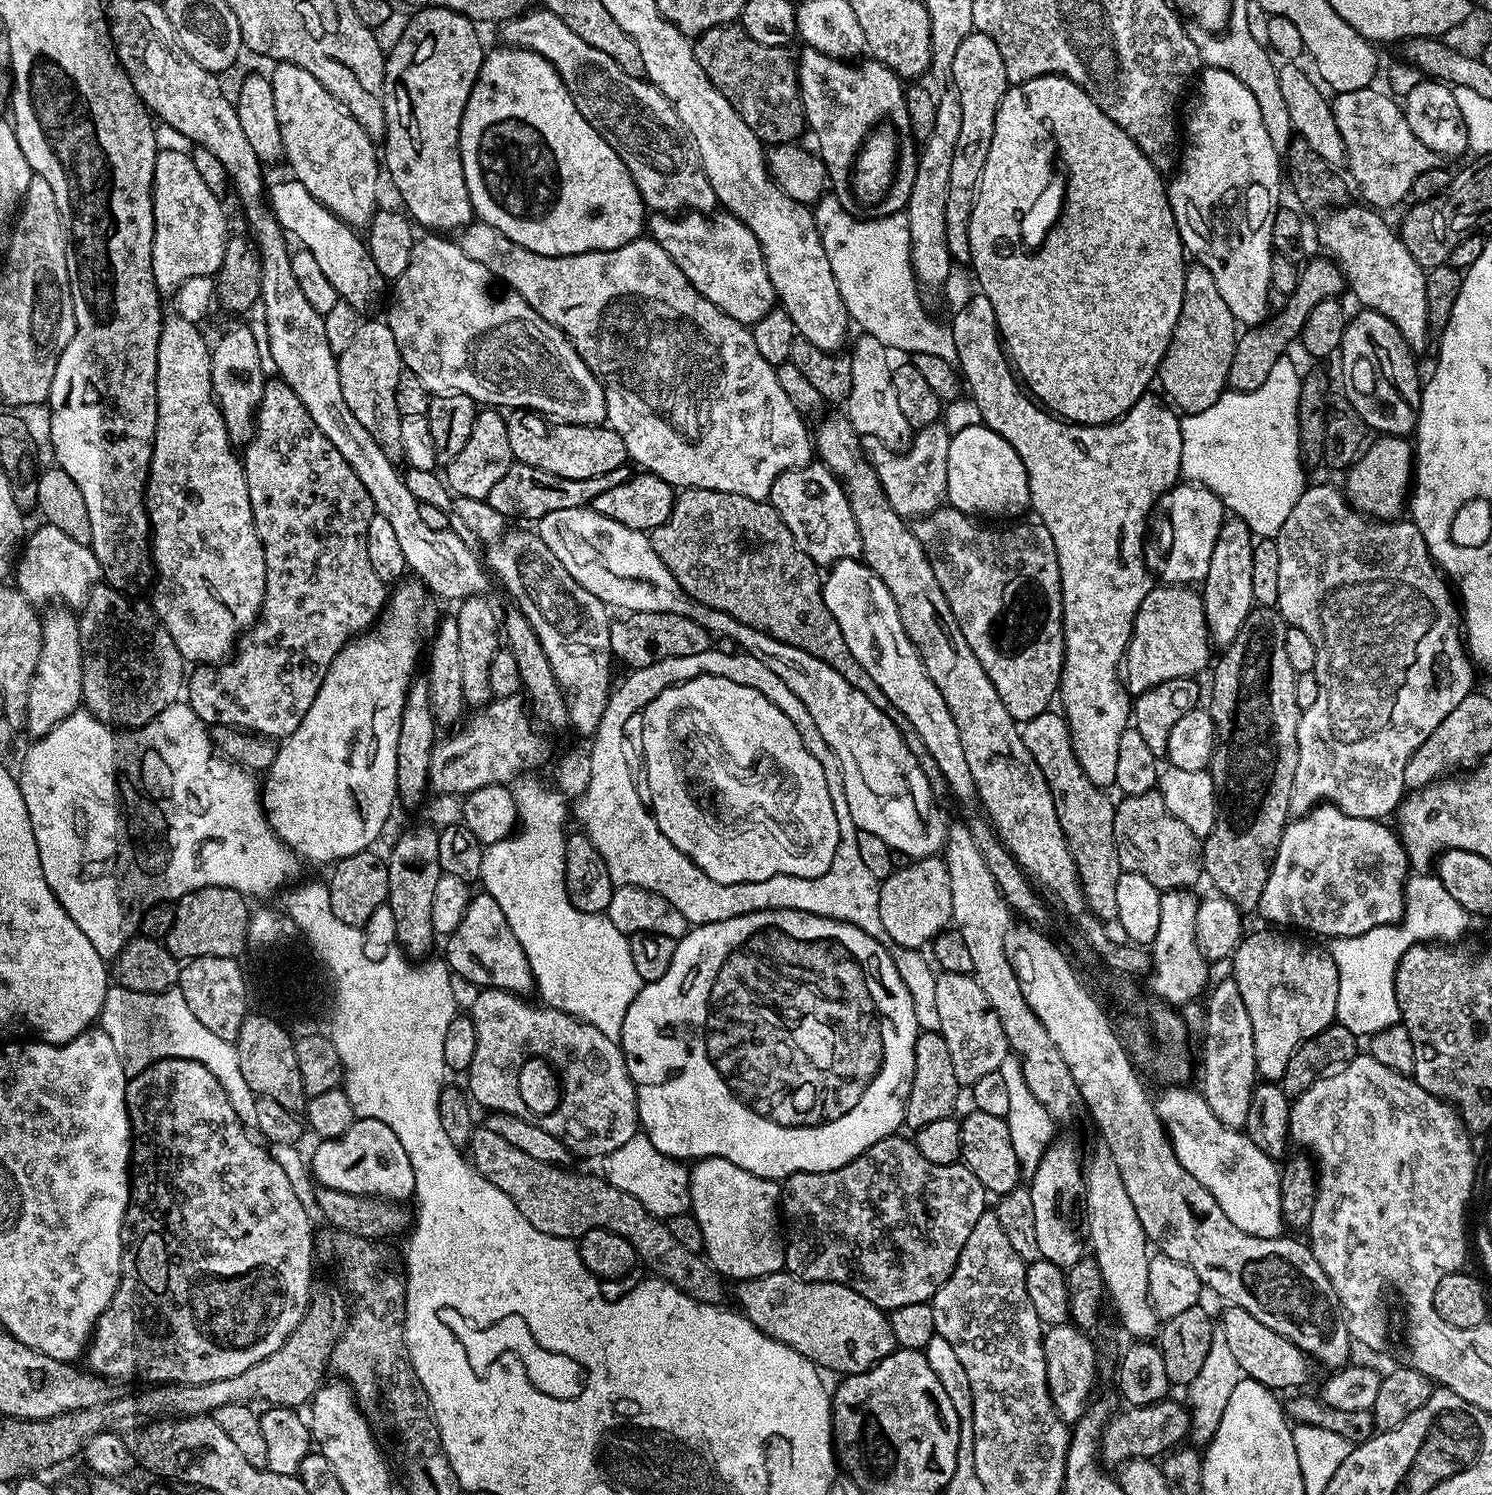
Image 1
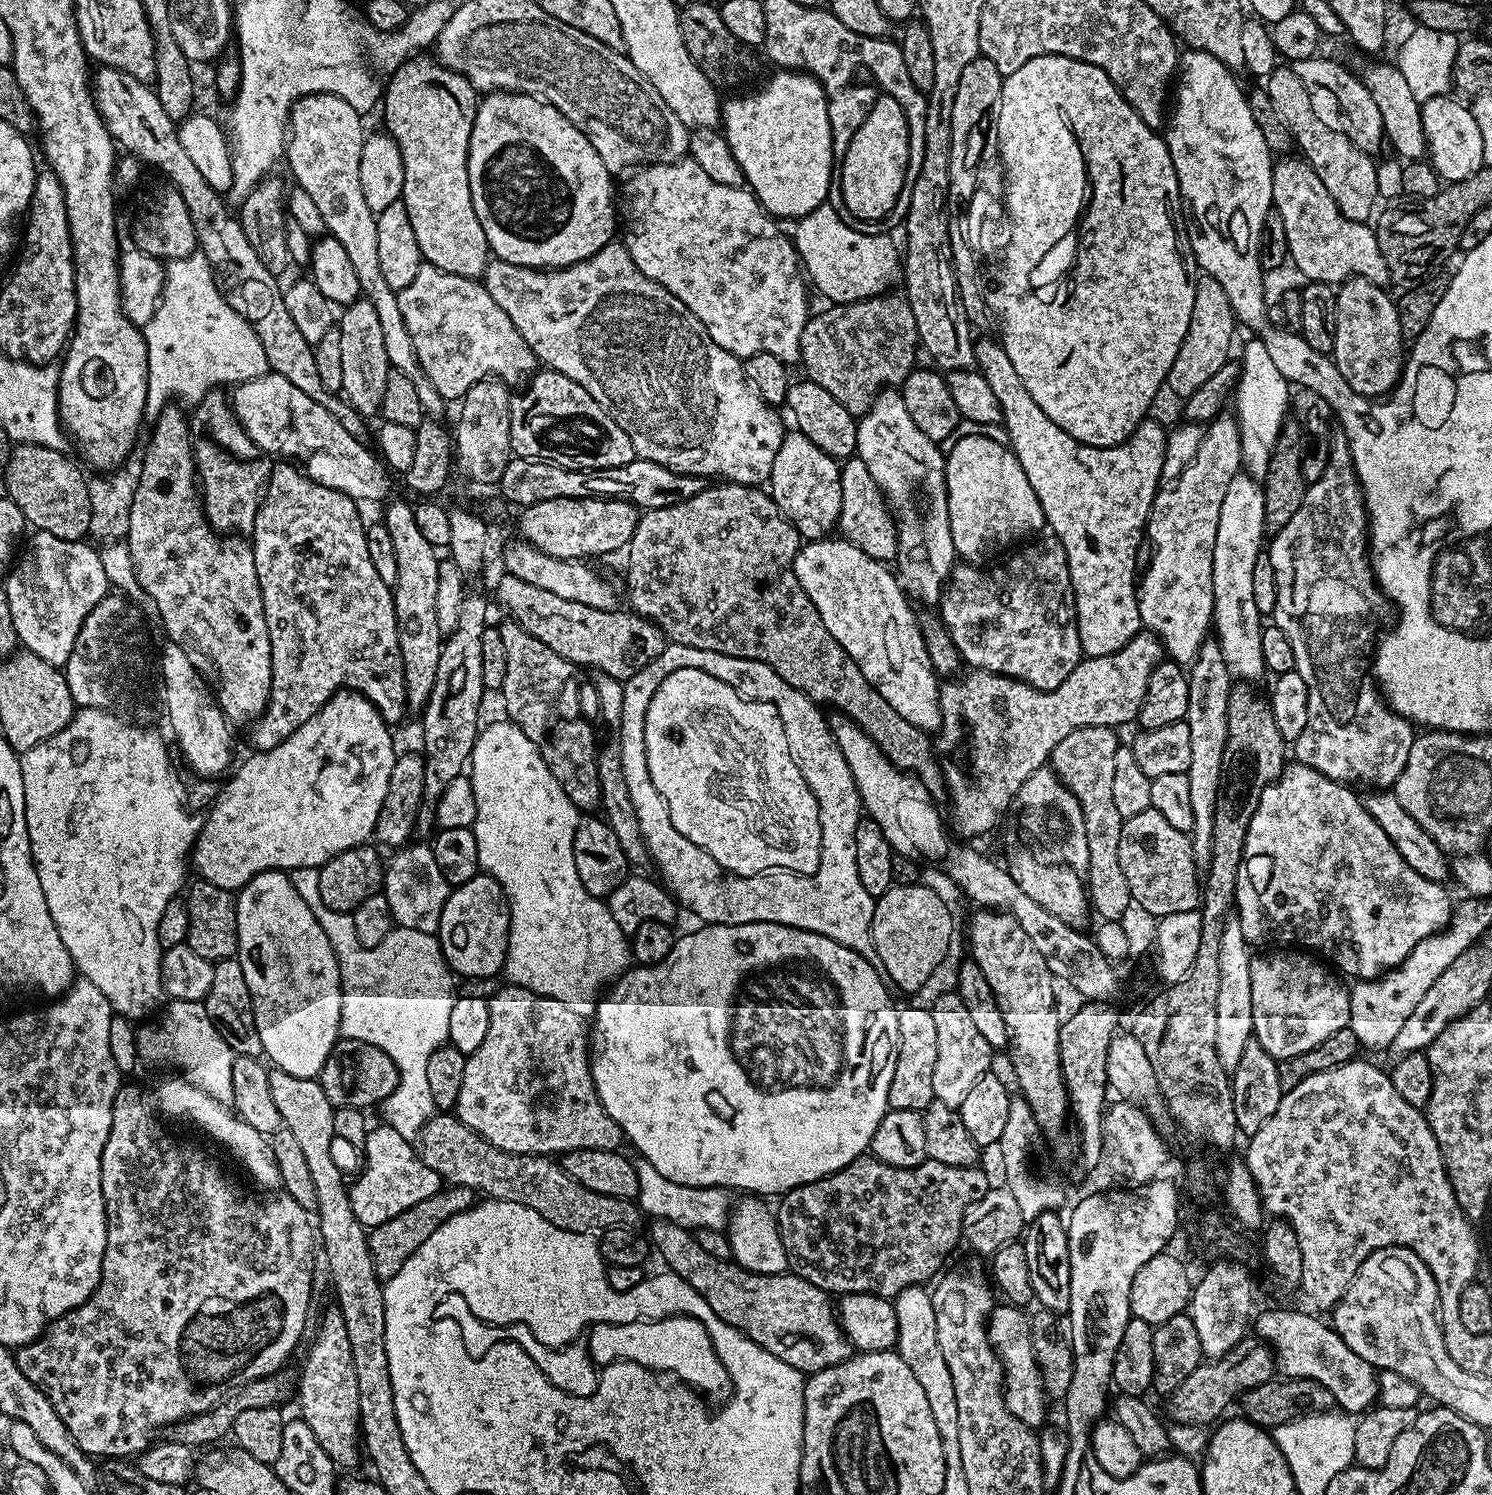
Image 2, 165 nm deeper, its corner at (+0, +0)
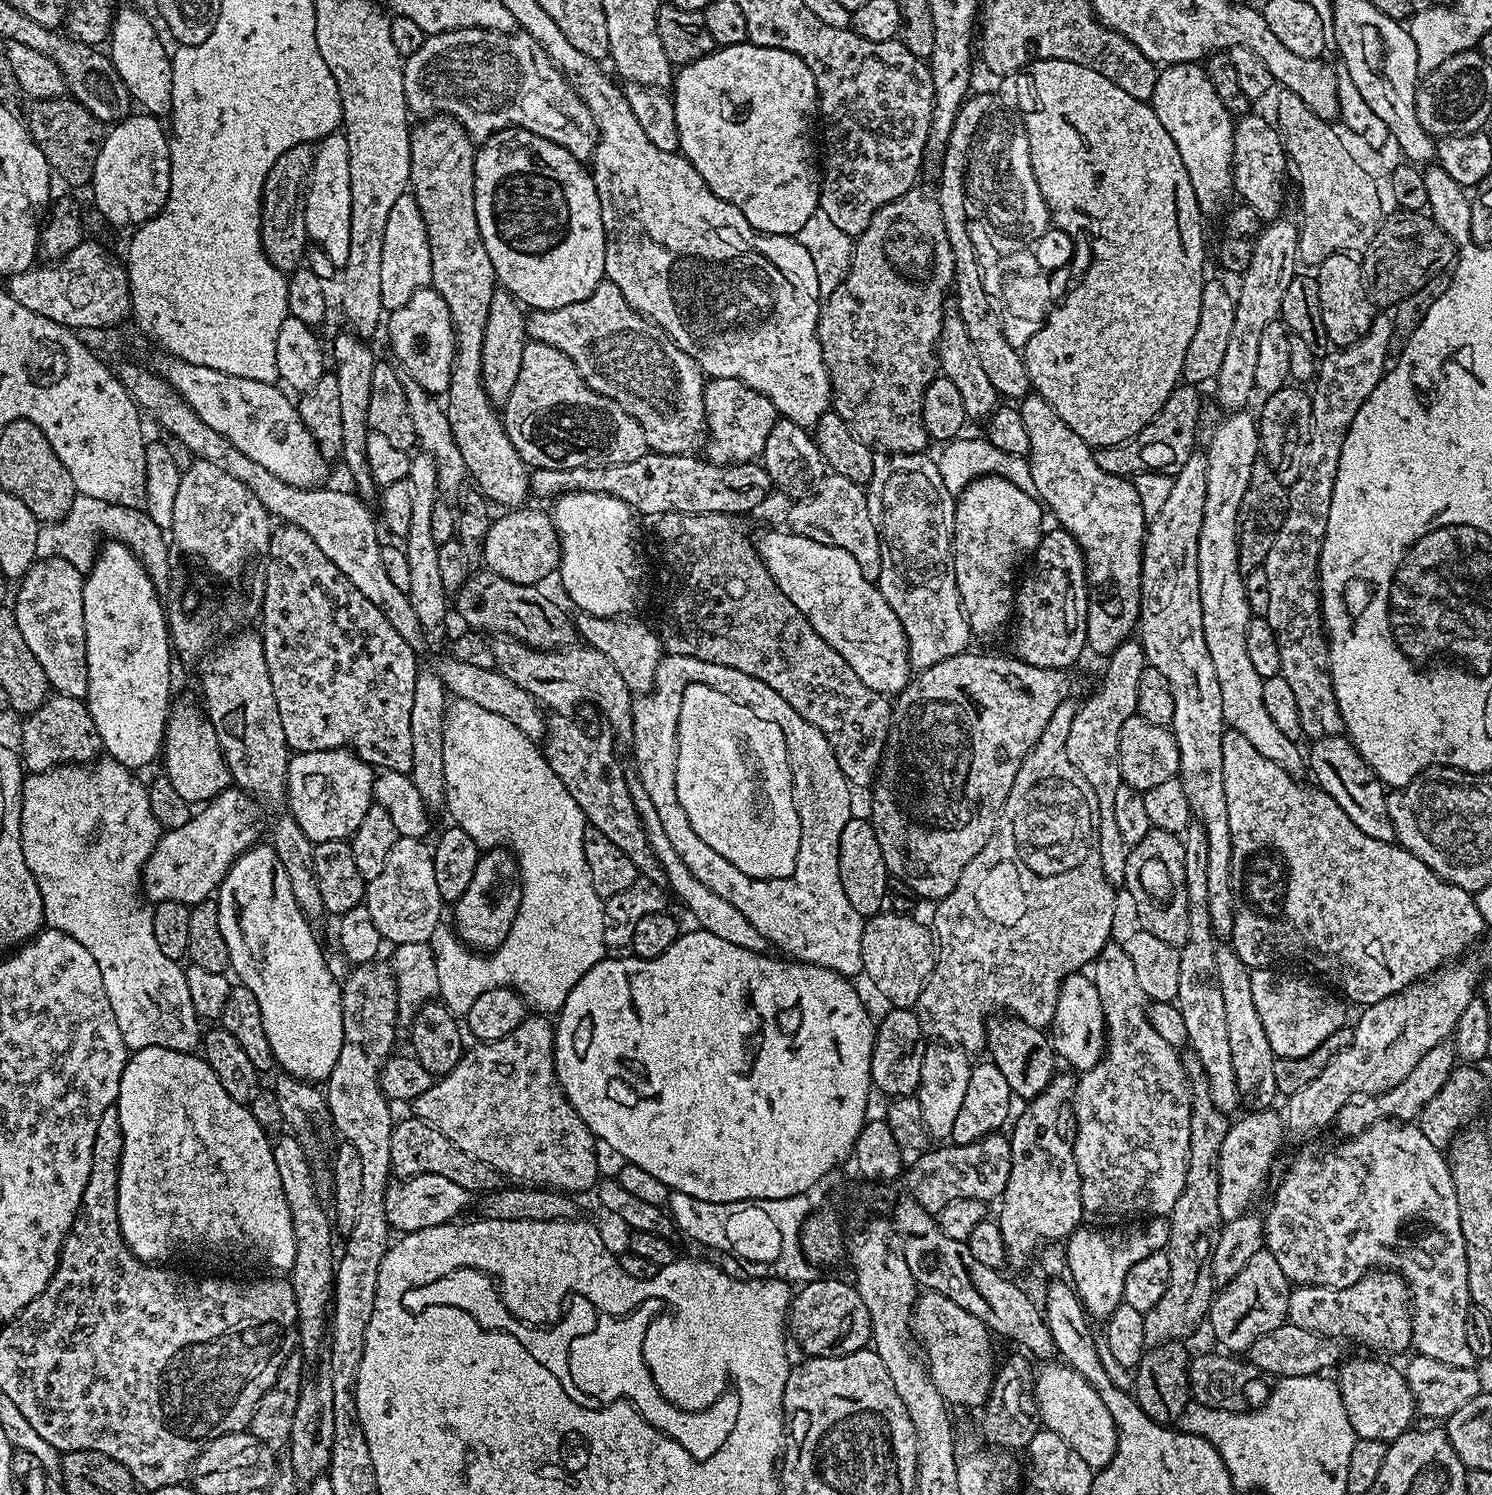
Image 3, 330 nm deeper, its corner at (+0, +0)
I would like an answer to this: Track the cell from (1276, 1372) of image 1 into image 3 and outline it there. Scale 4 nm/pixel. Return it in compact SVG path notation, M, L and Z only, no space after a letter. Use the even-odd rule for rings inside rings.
M1372 1358L1376 1360L1348 1360L1345 1359L1343 1363L1339 1365L1338 1371L1335 1373L1334 1379L1336 1385L1340 1387L1340 1393L1342 1394L1342 1406L1346 1406L1346 1414L1350 1418L1350 1426L1354 1431L1356 1431L1357 1437L1362 1440L1383 1440L1385 1442L1391 1442L1393 1440L1397 1440L1398 1437L1403 1433L1409 1431L1413 1427L1412 1419L1417 1419L1418 1413L1416 1411L1416 1403L1414 1402L1414 1398L1410 1394L1410 1386L1406 1382L1406 1378L1404 1377L1403 1371L1398 1367L1395 1368L1392 1364L1383 1364L1383 1359L1380 1358Z

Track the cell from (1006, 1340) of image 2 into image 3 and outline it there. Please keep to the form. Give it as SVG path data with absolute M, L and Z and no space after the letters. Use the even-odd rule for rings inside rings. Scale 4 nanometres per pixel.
M925 1290L917 1295L912 1327L915 1339L922 1345L922 1356L927 1363L928 1373L932 1376L934 1386L938 1386L942 1398L952 1406L965 1404L975 1410L983 1409L994 1379L994 1340L988 1327L949 1298Z

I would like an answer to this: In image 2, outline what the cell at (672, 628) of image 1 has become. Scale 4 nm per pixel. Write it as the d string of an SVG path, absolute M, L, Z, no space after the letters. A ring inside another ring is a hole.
M504 576L494 590L494 596L500 599L511 619L534 634L538 642L546 642L554 654L562 654L562 658L581 669L597 668L597 673L621 682L638 674L642 666L654 662L666 646L664 631L644 616L637 616L631 610L620 612L582 606L582 602L570 602L558 598L558 594L550 594L550 590L530 586L530 582L522 582L522 578Z

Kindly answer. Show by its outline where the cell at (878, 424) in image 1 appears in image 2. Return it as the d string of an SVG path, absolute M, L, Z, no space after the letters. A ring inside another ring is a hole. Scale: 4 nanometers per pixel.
M882 390L870 410L859 417L855 455L866 462L866 470L890 505L896 526L895 571L900 587L924 604L939 605L941 595L958 557L950 538L948 487L944 477L945 453L941 445L926 438L906 410L899 391Z

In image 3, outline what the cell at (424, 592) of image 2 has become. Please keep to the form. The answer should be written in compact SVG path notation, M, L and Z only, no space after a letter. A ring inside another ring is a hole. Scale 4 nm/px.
M343 330L332 340L332 352L330 348L330 360L334 365L334 371L338 378L338 399L342 410L342 442L344 450L342 461L348 467L352 480L356 483L355 491L361 497L377 491L378 485L372 480L370 466L366 462L366 438L369 434L368 411L370 410L370 385L374 382L374 366L378 363L377 357L372 357L372 352L367 348L365 341L351 330Z

